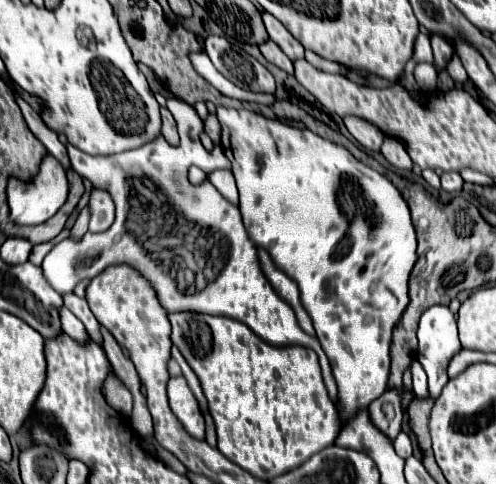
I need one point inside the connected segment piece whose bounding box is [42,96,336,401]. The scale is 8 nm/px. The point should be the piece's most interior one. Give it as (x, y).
(190, 243)

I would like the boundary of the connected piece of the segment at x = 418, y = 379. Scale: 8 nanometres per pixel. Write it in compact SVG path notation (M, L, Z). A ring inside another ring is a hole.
M414 359L414 363L410 365L412 369L412 391L418 398L426 398L428 395L428 383L426 371L420 367L420 363Z

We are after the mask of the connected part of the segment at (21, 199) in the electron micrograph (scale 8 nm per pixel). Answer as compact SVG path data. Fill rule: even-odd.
M46 155L38 175L32 181L20 181L18 177L8 179L8 205L10 205L10 219L18 225L40 225L48 221L56 211L64 205L68 197L68 179L62 165L52 157Z

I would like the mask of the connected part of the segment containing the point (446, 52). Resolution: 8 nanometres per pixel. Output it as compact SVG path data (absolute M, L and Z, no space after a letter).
M432 35L432 49L434 49L434 61L440 69L446 69L448 61L454 55L454 47L448 39L444 39L442 35Z

